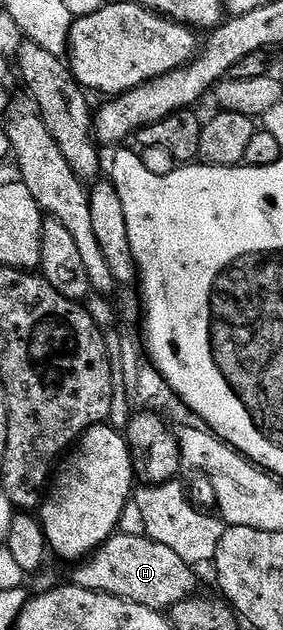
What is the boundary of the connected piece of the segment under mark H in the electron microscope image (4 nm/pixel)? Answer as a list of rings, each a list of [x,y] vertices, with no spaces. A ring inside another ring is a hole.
[[[115,533],[73,569],[73,586],[127,599],[136,605],[148,605],[148,609],[163,613],[199,590],[198,579],[194,576],[195,568],[186,564],[175,551],[160,545],[159,541],[150,539],[146,534]]]

